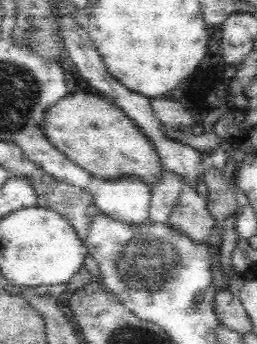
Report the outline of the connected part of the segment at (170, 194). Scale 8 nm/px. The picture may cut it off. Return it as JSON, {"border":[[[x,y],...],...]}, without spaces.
{"border":[[[162,170],[156,186],[151,190],[150,214],[147,218],[154,223],[165,224],[170,218],[184,184],[179,176]]]}

